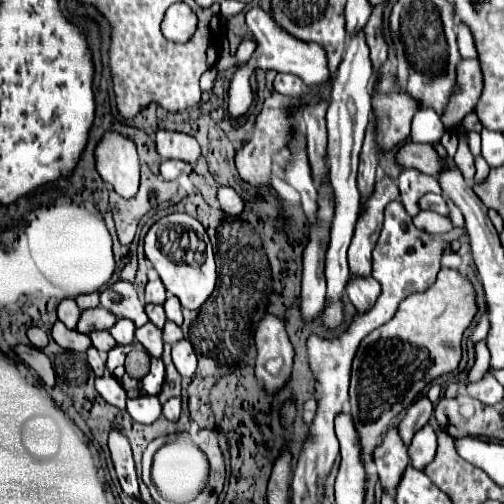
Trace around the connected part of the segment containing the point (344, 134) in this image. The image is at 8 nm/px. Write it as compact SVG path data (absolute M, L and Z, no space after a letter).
M363 33L355 35L347 51L343 55L343 61L337 69L337 75L333 79L333 91L331 101L327 109L327 131L329 131L329 177L331 187L335 191L335 219L331 229L331 243L327 251L325 261L325 277L327 277L327 309L323 313L323 323L327 327L337 327L343 319L343 293L349 277L349 265L347 265L347 247L351 243L351 235L355 229L355 221L359 217L359 187L357 187L357 163L359 163L359 151L363 145L365 127L369 123L371 115L371 91L369 91L369 77L371 77L371 61L369 61L369 49L365 43Z

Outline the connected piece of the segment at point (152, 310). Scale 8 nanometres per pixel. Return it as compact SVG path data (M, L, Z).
M149 303L149 305L145 307L145 311L147 311L149 321L151 321L155 327L163 329L163 325L165 325L165 311L163 311L163 305L153 305L153 303Z

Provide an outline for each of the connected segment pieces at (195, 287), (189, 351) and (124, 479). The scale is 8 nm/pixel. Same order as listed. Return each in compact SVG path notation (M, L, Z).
M171 213L145 235L145 255L159 273L165 289L179 297L185 309L199 309L215 287L215 257L205 227L187 213Z
M181 339L179 343L173 345L173 363L183 377L191 377L195 373L197 357L195 357L195 351L187 339Z
M113 427L109 433L109 449L111 449L111 459L113 459L117 479L123 487L123 491L129 497L139 497L139 485L137 485L137 475L135 475L131 443L129 443L127 435L123 431L119 431L117 427Z

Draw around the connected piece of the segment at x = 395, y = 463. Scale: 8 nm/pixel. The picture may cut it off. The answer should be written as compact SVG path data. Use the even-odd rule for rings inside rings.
M389 427L387 433L383 435L381 445L373 453L373 461L379 469L379 479L381 485L389 491L393 491L409 465L409 451L407 445L399 439L397 427Z

